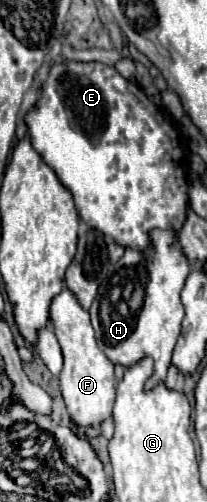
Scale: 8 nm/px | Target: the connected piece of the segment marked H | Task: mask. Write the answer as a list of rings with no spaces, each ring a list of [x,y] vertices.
[[[154,230],[150,232],[150,240],[152,250],[138,252],[128,248],[124,252],[122,260],[114,264],[114,276],[108,288],[98,290],[98,296],[88,310],[96,332],[96,344],[112,364],[130,368],[146,356],[154,360],[154,372],[146,380],[146,390],[152,390],[166,380],[170,356],[180,336],[184,316],[180,290],[190,274],[190,262],[180,252],[178,238],[172,230]]]

